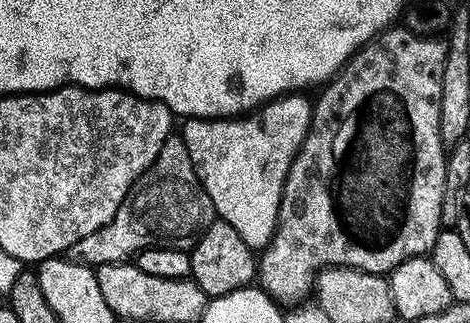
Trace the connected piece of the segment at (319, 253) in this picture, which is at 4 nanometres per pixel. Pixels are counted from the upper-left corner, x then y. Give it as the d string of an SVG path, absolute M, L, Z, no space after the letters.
M390 27L377 34L365 48L350 57L343 72L320 90L312 102L313 118L309 124L309 134L303 139L297 158L287 171L283 195L279 203L277 226L271 243L259 253L259 285L274 301L285 307L296 307L314 292L317 275L322 267L343 265L350 269L362 269L368 273L388 275L399 263L412 257L423 257L433 252L433 244L442 230L441 217L447 200L445 192L445 164L447 147L439 135L440 93L443 91L443 71L446 42L436 36L424 37L404 27Z

